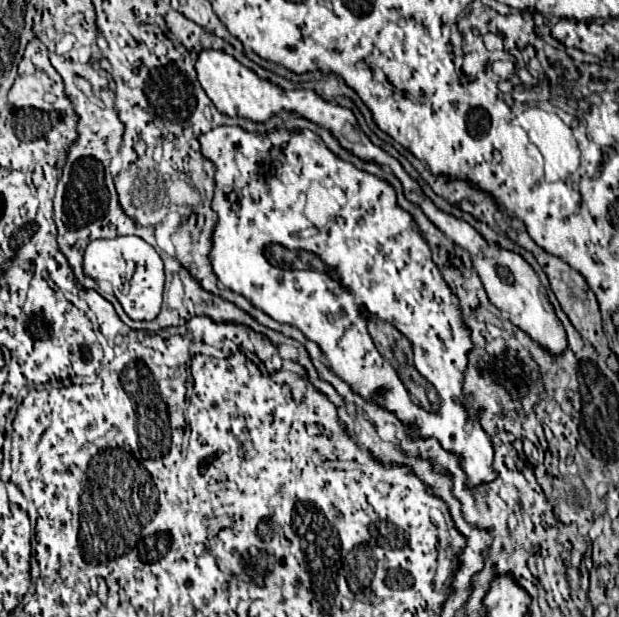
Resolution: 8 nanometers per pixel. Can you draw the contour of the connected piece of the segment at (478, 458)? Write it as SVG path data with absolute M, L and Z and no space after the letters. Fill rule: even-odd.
M223 125L201 135L199 141L201 141L203 155L215 163L217 189L213 197L213 209L217 211L219 221L213 233L211 261L219 281L225 287L245 295L255 307L263 309L273 319L299 327L311 341L315 341L323 349L323 355L327 357L329 367L343 381L347 381L355 393L361 393L365 399L379 401L385 409L397 413L401 421L415 423L415 435L437 437L447 451L459 453L461 467L465 469L471 485L493 481L497 473L491 467L491 461L493 461L491 439L471 415L473 411L463 403L465 399L461 393L463 373L467 367L467 351L471 351L469 329L461 323L459 303L457 299L451 299L453 297L451 289L445 285L439 269L431 261L431 249L427 241L421 237L419 229L415 227L413 217L401 207L397 207L393 187L387 181L377 179L367 171L359 171L351 163L345 163L339 157L335 157L325 147L325 143L311 131L301 131L301 133L275 131L269 135L259 135L259 133L247 133L241 127ZM311 181L321 181L323 187L339 187L347 197L347 205L341 207L339 213L329 217L325 229L312 228L311 223L305 229L304 207L306 192ZM273 243L291 250L317 253L327 265L335 267L337 277L329 277L327 273L319 273L319 271L291 271L291 269L285 271L285 269L273 267L263 255L265 247ZM361 309L367 309L369 313L375 313L381 319L393 323L411 341L411 347L415 349L417 371L425 379L429 379L429 383L439 393L441 407L437 413L427 413L419 405L411 403L409 393L405 385L401 385L395 369L375 349ZM379 387L385 387L383 397L375 395Z

